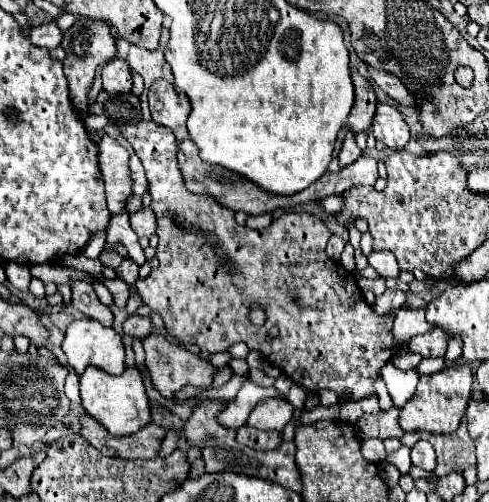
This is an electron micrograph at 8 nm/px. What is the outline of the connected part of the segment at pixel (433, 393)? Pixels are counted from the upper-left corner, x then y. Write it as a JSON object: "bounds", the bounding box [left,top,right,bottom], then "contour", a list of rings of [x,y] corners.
{"bounds":[398,365,472,433],"contour":[[[452,365],[440,373],[434,375],[424,375],[420,377],[416,395],[400,409],[398,423],[404,431],[418,431],[418,433],[452,433],[458,429],[466,405],[470,401],[470,391],[472,391],[472,371],[468,365]]]}

